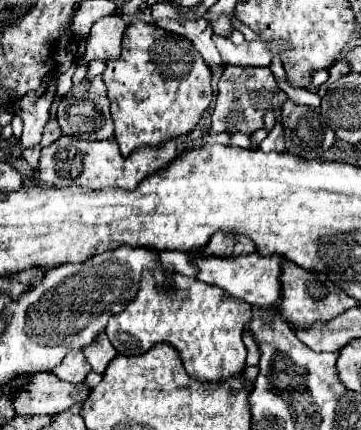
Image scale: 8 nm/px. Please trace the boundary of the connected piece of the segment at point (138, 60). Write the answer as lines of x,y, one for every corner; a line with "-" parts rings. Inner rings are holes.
135,21
125,29
123,53
105,67
103,81
123,157
139,147
161,147
171,139
187,137
213,99
211,69
193,43
145,21

